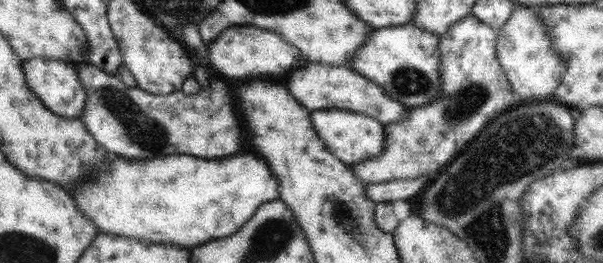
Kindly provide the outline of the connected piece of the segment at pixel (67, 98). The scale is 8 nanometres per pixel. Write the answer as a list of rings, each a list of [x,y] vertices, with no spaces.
[[[33,57],[23,59],[22,68],[29,89],[47,109],[67,119],[81,117],[87,96],[74,64],[46,57]]]

